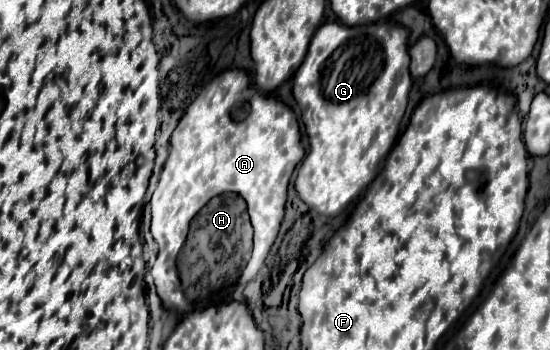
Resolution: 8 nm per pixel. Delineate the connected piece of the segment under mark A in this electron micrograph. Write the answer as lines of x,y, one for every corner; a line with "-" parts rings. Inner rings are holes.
240,69
222,71
188,105
172,133
170,155
150,199
152,237
158,243
158,259
152,267
152,277
166,309
178,309
182,313
194,309
182,291
176,255
186,241
188,225
194,215
220,193
234,191
246,201
254,229
254,247
240,281
246,283
256,277
278,235
284,217
288,181
294,167
302,161
300,147
300,127
294,111
274,97
260,95
250,77
-
240,103
248,103
248,115
242,121
236,121
232,109

